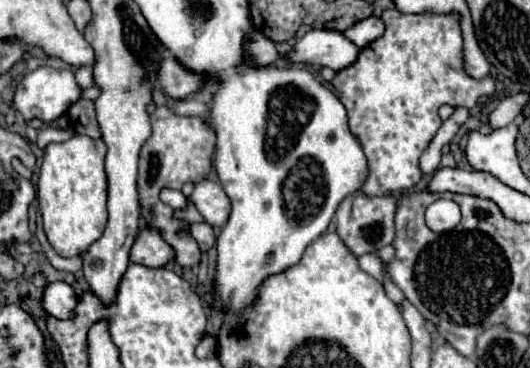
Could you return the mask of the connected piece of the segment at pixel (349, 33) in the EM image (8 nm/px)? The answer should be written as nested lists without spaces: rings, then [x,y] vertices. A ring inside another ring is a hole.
[[[367,17],[367,19],[355,23],[353,27],[349,27],[347,31],[343,31],[343,35],[359,47],[367,47],[371,41],[379,39],[383,35],[383,31],[385,31],[385,25],[379,17]]]

